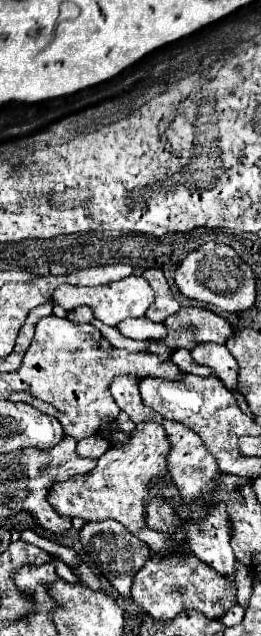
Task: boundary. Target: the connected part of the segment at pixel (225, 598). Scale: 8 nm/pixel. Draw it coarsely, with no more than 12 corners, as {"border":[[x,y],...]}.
{"border":[[196,556],[152,558],[132,600],[156,620],[212,620],[236,586]]}

